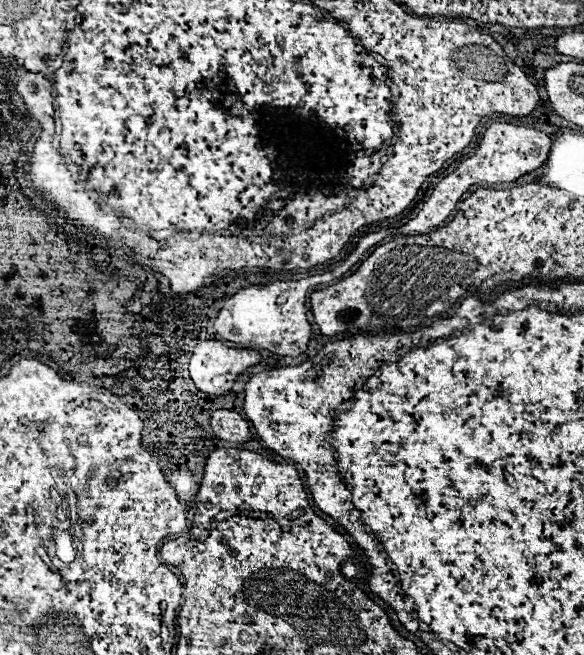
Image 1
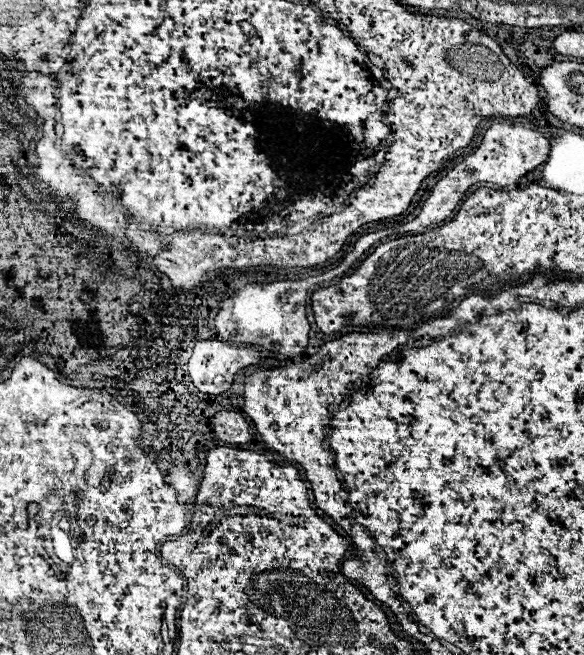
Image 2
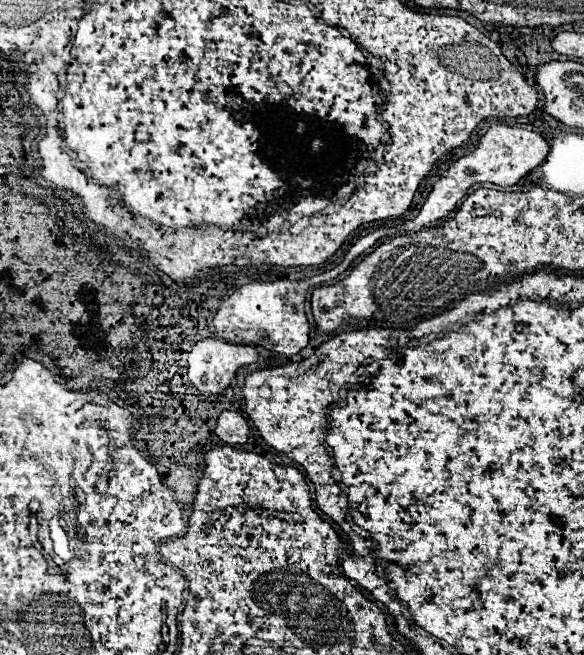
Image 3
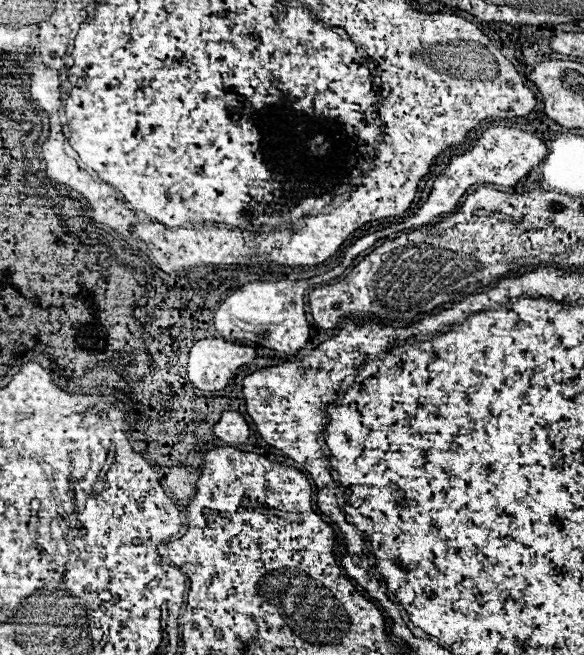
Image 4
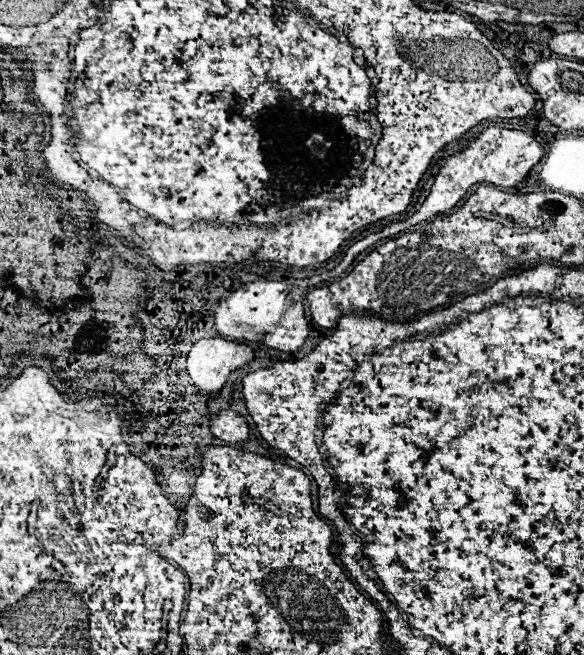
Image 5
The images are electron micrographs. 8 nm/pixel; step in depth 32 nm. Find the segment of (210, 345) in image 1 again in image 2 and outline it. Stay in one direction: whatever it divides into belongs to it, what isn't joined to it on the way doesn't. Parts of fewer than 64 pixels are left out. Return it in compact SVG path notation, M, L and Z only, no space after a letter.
M218 340L196 342L188 360L192 384L204 394L222 394L232 386L238 370L258 364L260 354L254 348L228 346Z

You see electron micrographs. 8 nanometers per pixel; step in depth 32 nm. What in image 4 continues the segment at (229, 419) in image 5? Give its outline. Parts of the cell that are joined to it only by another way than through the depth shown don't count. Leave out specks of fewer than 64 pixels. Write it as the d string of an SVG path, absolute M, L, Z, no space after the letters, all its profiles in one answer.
M226 410L220 414L220 420L214 424L212 432L228 442L228 444L242 444L248 440L248 434L250 434L250 428L246 424L246 420L238 414L238 412L232 412L232 410Z

